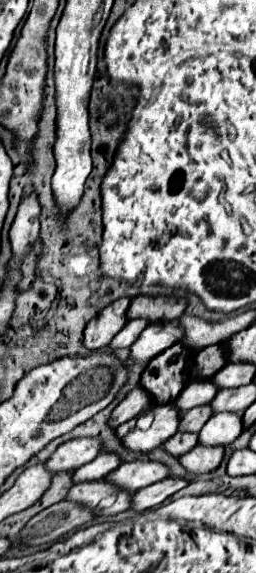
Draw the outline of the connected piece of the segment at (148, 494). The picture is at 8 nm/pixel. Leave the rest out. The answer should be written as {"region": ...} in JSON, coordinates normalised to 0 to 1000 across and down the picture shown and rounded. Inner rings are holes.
{"region":[[[645,834],[629,841],[605,841],[598,848],[574,848],[574,852],[551,852],[535,859],[520,859],[520,869],[512,869],[512,890],[527,894],[559,894],[559,890],[582,890],[598,883],[621,883],[645,869],[660,869],[668,862],[684,862],[691,855],[723,852],[738,841],[715,838],[715,834]]]}

